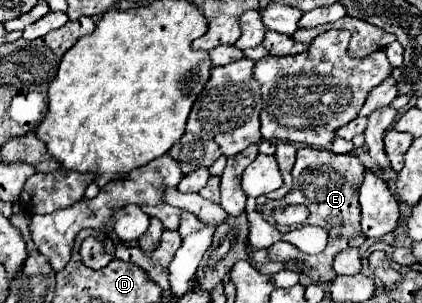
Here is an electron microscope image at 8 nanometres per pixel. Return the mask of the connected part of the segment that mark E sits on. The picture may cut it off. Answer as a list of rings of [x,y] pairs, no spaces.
[[[302,146],[296,152],[296,164],[292,168],[294,184],[292,192],[284,200],[274,200],[268,202],[262,216],[272,224],[272,212],[278,208],[286,208],[292,204],[302,204],[310,210],[308,216],[312,216],[314,224],[324,226],[328,230],[328,246],[316,254],[304,254],[296,246],[288,242],[276,242],[268,248],[270,260],[278,262],[300,262],[304,266],[304,274],[314,280],[314,282],[330,282],[336,278],[336,272],[332,270],[334,256],[346,248],[352,246],[362,246],[366,238],[360,232],[360,206],[358,206],[358,188],[364,178],[364,166],[354,154],[334,154],[330,150],[320,150],[320,148],[308,148]]]

